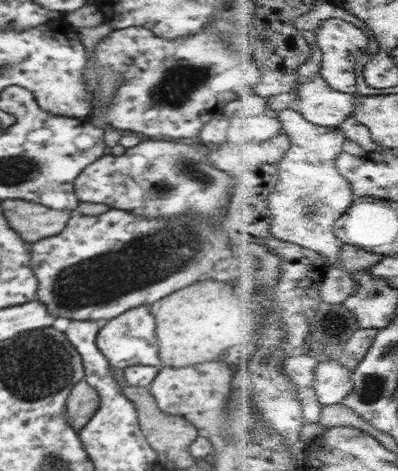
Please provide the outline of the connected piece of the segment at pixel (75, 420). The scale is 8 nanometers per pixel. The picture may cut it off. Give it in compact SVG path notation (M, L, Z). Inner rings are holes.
M85 380L77 382L70 391L66 402L67 418L74 430L79 431L98 411L100 396Z

